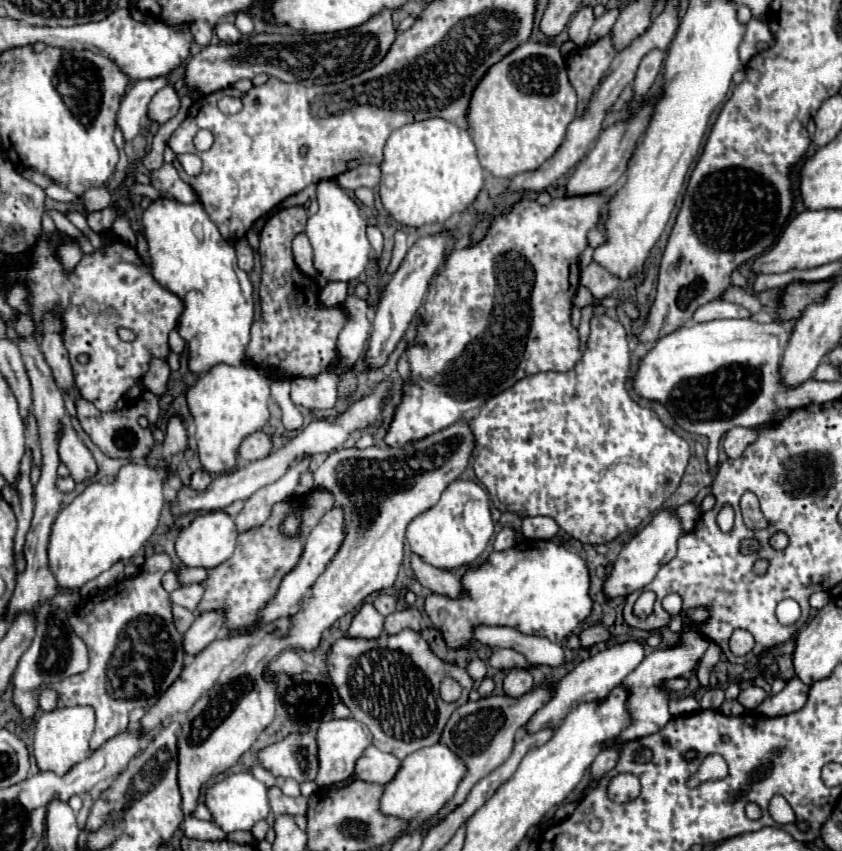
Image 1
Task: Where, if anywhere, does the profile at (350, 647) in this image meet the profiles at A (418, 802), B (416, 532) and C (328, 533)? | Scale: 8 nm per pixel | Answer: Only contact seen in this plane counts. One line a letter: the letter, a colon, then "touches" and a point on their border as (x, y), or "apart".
A: touches (418, 749)
B: apart
C: apart

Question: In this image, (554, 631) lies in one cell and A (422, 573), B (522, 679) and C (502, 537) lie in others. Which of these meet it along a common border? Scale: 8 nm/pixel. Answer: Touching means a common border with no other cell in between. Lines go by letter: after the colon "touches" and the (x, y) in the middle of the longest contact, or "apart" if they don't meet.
A: touches (448, 595)
B: apart
C: touches (507, 548)

